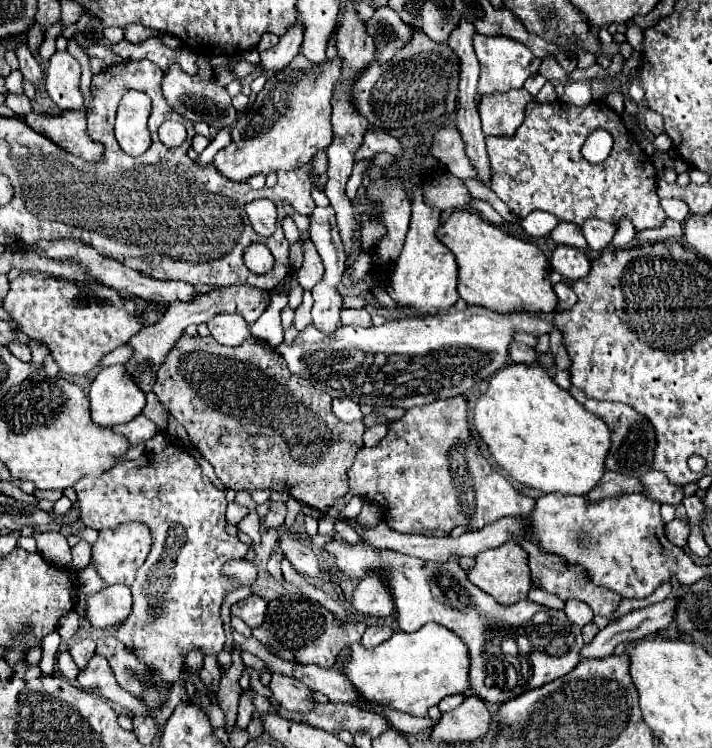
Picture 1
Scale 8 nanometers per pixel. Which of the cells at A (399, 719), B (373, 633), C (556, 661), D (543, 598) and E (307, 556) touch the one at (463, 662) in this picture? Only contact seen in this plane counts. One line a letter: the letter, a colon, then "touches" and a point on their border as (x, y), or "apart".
A: touches (403, 712)
B: touches (376, 645)
C: touches (457, 635)
D: apart
E: apart

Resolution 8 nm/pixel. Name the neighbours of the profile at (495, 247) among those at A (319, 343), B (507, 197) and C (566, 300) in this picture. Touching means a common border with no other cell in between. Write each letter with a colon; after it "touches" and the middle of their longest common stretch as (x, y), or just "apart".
A: touches (506, 313)
B: apart
C: touches (557, 297)

